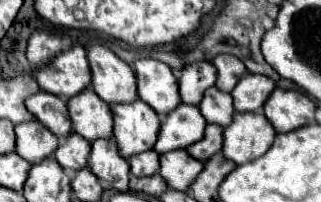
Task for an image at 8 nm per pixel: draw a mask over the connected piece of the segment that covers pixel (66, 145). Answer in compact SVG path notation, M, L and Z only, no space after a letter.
M73 132L65 140L61 140L61 144L53 156L61 164L61 168L65 168L69 172L77 172L83 166L87 168L89 148L91 148L91 144L83 136L77 136L77 132Z

